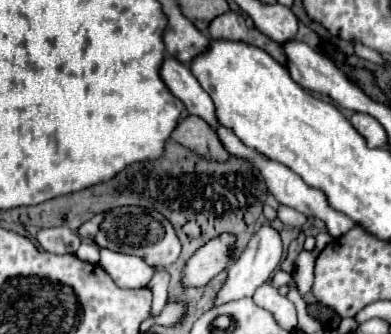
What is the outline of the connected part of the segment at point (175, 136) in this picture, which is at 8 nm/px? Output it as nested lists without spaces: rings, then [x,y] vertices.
[[[192,114],[178,122],[176,130],[172,132],[172,140],[186,148],[192,148],[204,158],[216,158],[216,160],[228,158],[228,152],[224,150],[216,130],[208,122]]]

